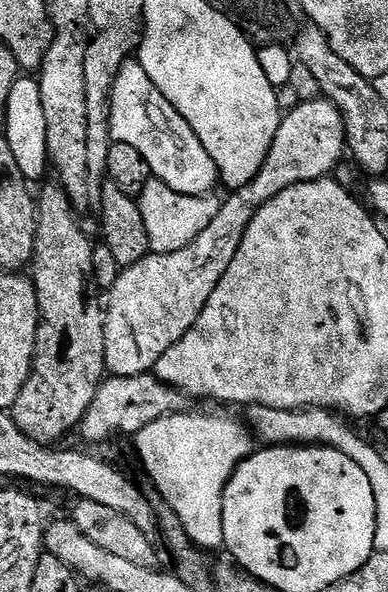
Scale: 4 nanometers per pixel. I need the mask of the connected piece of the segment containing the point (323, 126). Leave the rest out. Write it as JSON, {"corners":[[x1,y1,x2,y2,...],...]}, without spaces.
{"corners":[[320,99,317,101,300,101,293,112,286,114,277,127,277,135,273,139,273,147,269,147,269,155,257,171,257,175,245,183,243,189,236,189,230,194,228,201,224,200,219,207,219,214,189,243,189,247,181,247,181,251,168,253,148,253,137,263,126,266,123,273,111,285,111,294,105,301,105,363,106,372,112,377,132,377,154,370,157,359,173,347,197,323,201,311,205,311,205,303,209,303,209,295,217,291,217,283,221,283,221,275,229,271,229,263,233,263,233,255,237,255,237,247,241,247,241,239,245,231,257,215,257,211,285,191,302,181,322,181,328,175,334,174,345,157,347,149,347,128,343,126,343,117,339,108,333,102]]}

